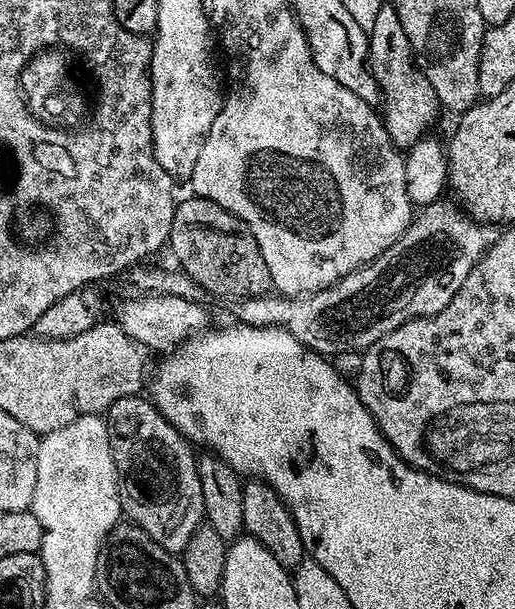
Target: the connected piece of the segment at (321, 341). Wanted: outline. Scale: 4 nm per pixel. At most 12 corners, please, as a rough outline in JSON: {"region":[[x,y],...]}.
{"region":[[424,205],[331,286],[236,305],[326,358],[444,310],[498,235]]}

